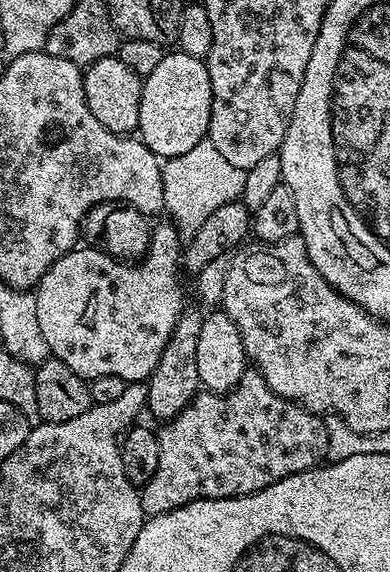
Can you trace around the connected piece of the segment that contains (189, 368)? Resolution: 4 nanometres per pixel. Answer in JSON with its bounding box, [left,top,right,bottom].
[147,310,204,423]

